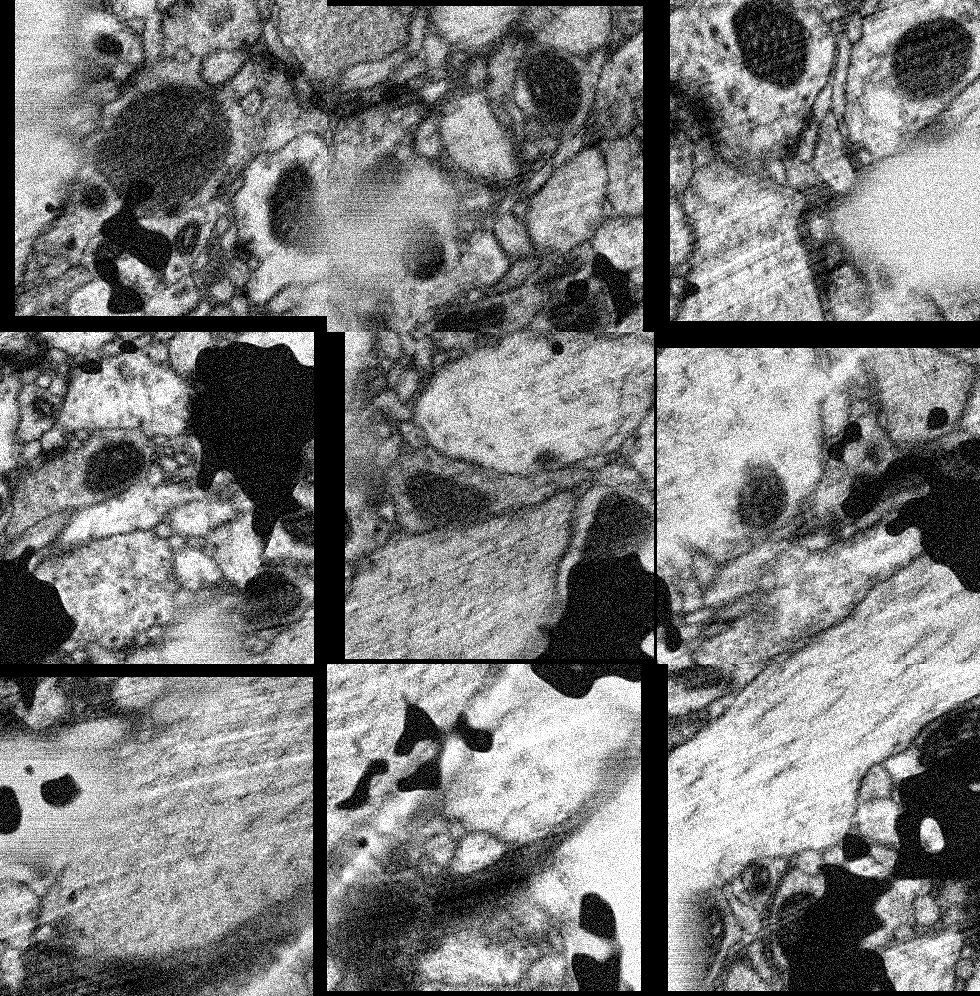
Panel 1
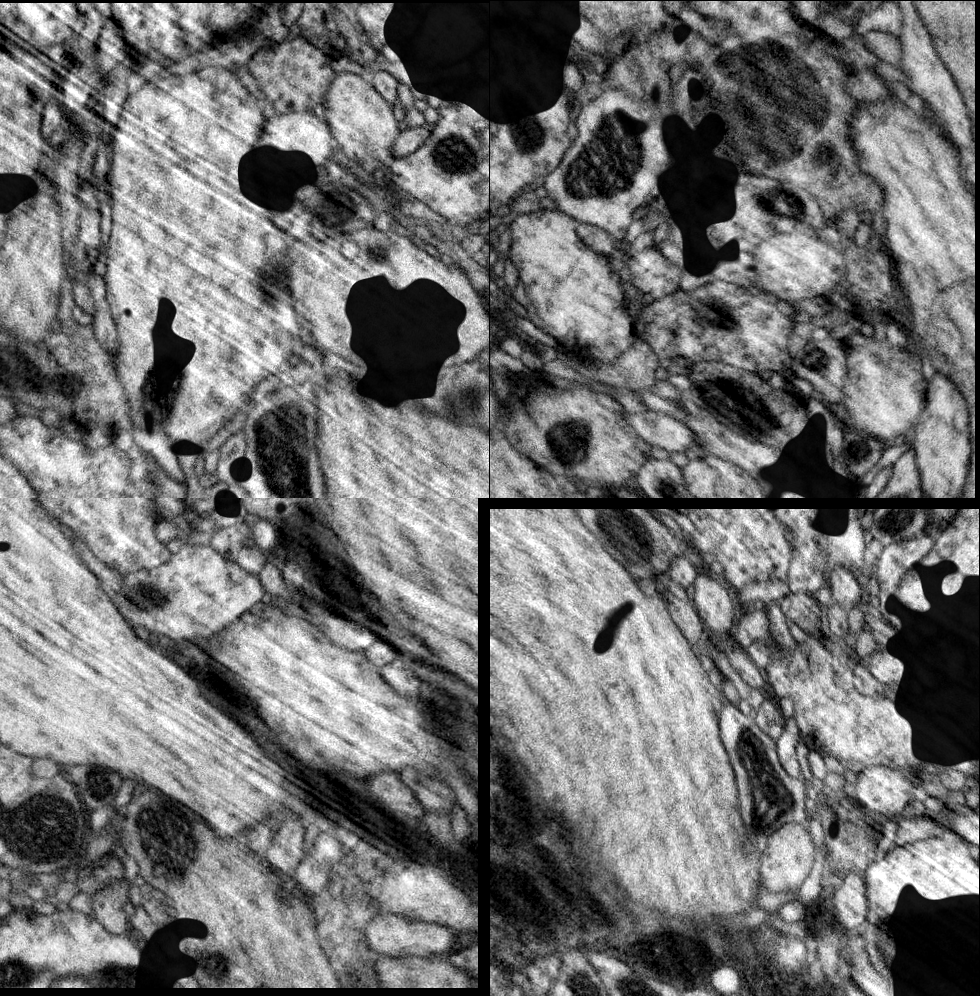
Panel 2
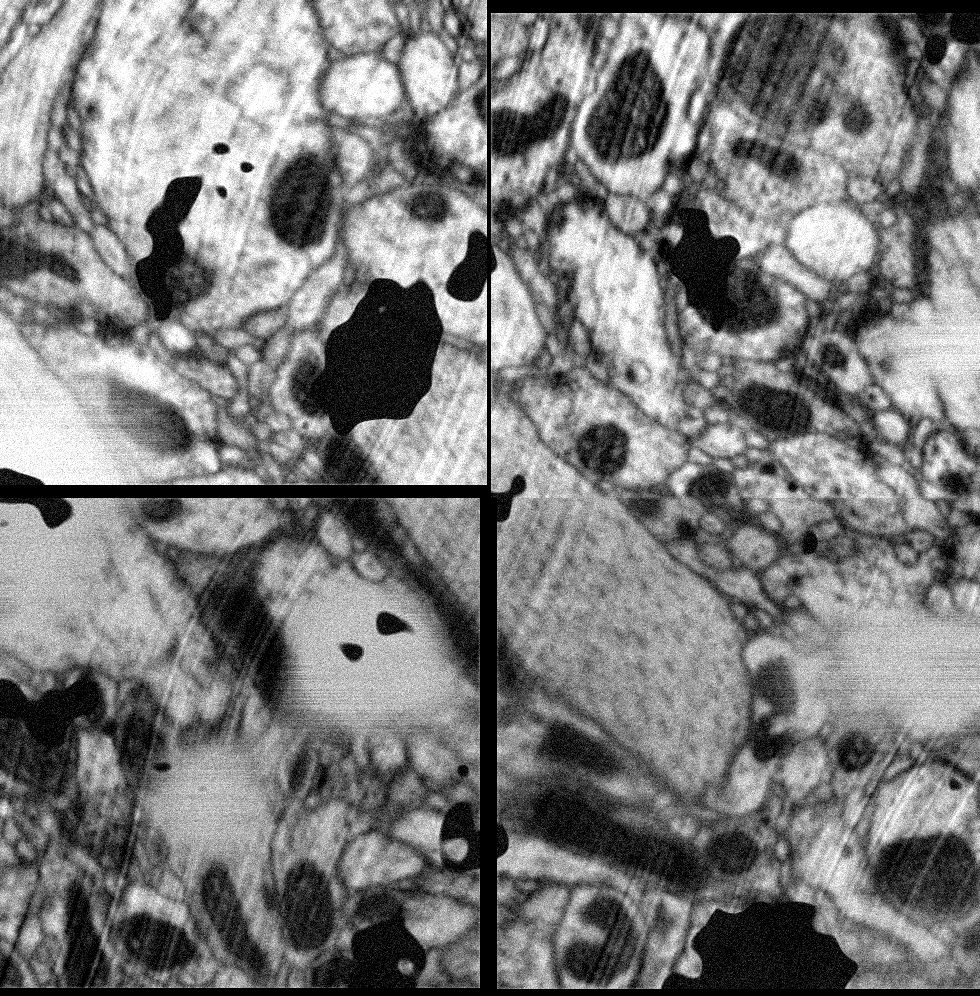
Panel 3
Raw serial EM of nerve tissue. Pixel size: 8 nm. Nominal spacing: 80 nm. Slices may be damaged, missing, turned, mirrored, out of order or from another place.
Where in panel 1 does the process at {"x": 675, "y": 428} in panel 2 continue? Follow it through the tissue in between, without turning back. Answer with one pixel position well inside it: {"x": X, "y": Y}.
{"x": 195, "y": 520}

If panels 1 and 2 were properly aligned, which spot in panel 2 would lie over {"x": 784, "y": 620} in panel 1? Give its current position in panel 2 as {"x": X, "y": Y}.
{"x": 88, "y": 513}

